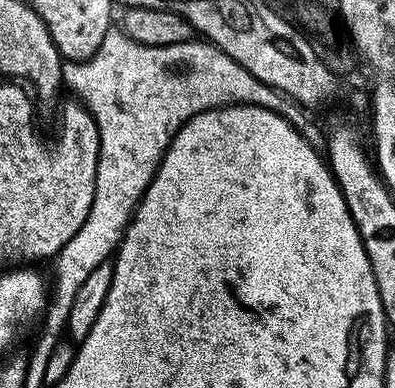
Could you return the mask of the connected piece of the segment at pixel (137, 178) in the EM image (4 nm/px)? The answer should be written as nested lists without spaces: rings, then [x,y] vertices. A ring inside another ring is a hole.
[[[120,28],[110,29],[109,34],[103,40],[103,44],[99,48],[99,52],[95,52],[95,56],[91,56],[85,62],[66,61],[61,67],[61,76],[66,87],[69,86],[74,90],[76,97],[82,106],[89,109],[89,115],[95,120],[95,124],[99,128],[99,160],[97,161],[97,175],[95,176],[95,200],[91,200],[91,212],[87,212],[87,220],[83,220],[83,228],[79,228],[79,232],[75,232],[75,236],[71,236],[71,240],[67,240],[67,244],[63,244],[61,253],[52,259],[53,266],[53,282],[51,278],[51,293],[47,298],[47,305],[43,315],[44,321],[47,322],[47,330],[57,332],[62,329],[63,324],[68,323],[69,313],[71,312],[71,304],[75,304],[75,292],[79,292],[79,287],[87,281],[87,276],[91,276],[91,272],[95,272],[95,268],[99,268],[103,263],[110,261],[117,253],[117,247],[121,244],[121,239],[125,236],[125,229],[129,223],[133,221],[133,213],[137,211],[137,206],[141,203],[141,197],[147,192],[147,188],[153,182],[155,172],[161,166],[163,156],[169,150],[169,145],[174,136],[179,132],[179,128],[184,122],[189,122],[195,115],[204,110],[214,110],[220,106],[262,106],[271,112],[275,112],[279,116],[283,116],[283,120],[287,120],[287,124],[291,124],[299,131],[302,136],[313,146],[320,147],[323,142],[323,130],[313,123],[313,118],[306,107],[294,102],[293,99],[287,97],[286,94],[280,94],[275,88],[271,88],[267,84],[263,84],[259,80],[255,80],[255,76],[251,76],[251,72],[247,72],[247,68],[243,68],[235,60],[231,60],[231,56],[227,56],[219,47],[213,45],[208,40],[190,40],[183,44],[167,44],[166,46],[148,46],[147,44],[139,44],[135,40],[131,40]]]

